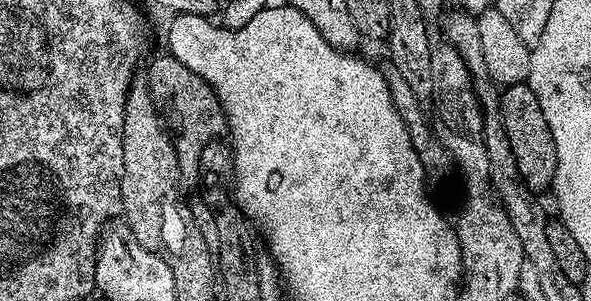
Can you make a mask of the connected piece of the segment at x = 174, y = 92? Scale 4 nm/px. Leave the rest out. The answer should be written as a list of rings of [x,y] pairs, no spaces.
[[[170,54],[163,55],[149,66],[146,83],[176,142],[180,179],[188,182],[202,175],[200,159],[204,148],[210,141],[220,140],[228,132],[228,120],[224,117],[224,107],[220,105],[212,87],[198,78],[190,66],[182,66],[178,58]]]

